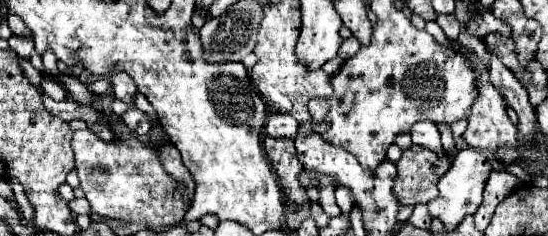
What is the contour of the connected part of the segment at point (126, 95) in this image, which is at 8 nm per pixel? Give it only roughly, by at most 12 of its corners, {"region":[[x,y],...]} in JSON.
{"region":[[113,72],[115,98],[135,106],[137,88],[125,72]]}

